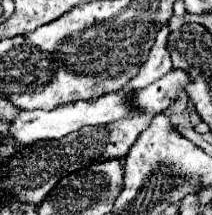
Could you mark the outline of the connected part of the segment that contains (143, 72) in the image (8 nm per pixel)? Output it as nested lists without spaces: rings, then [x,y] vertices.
[[[162,26],[162,30],[156,36],[156,44],[150,50],[148,60],[140,66],[140,72],[136,78],[132,78],[128,82],[128,88],[144,88],[154,84],[156,80],[160,80],[164,74],[168,74],[172,70],[172,60],[170,60],[170,52],[168,52],[168,34],[170,28]]]

